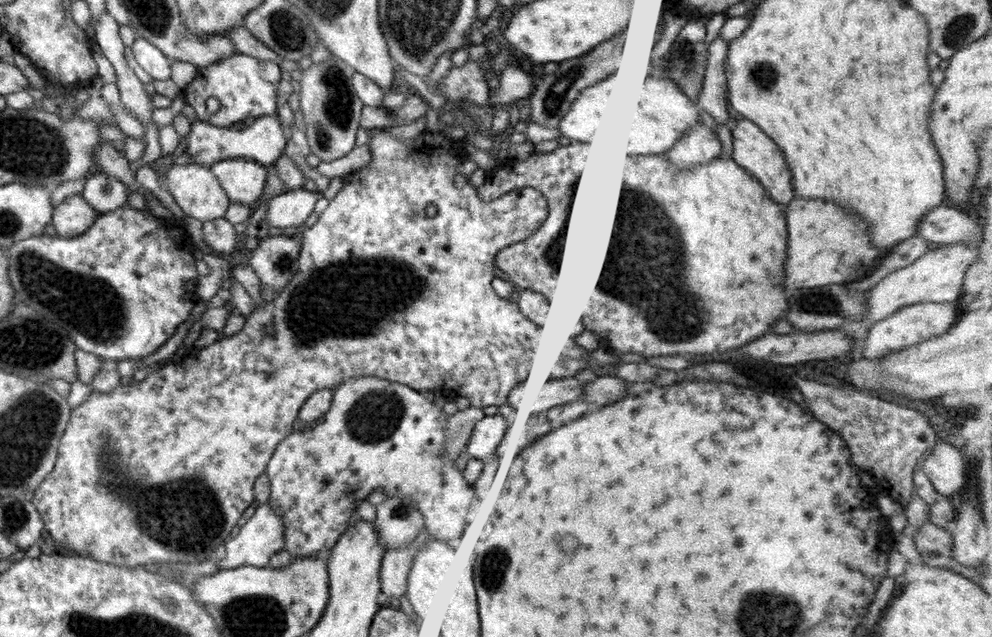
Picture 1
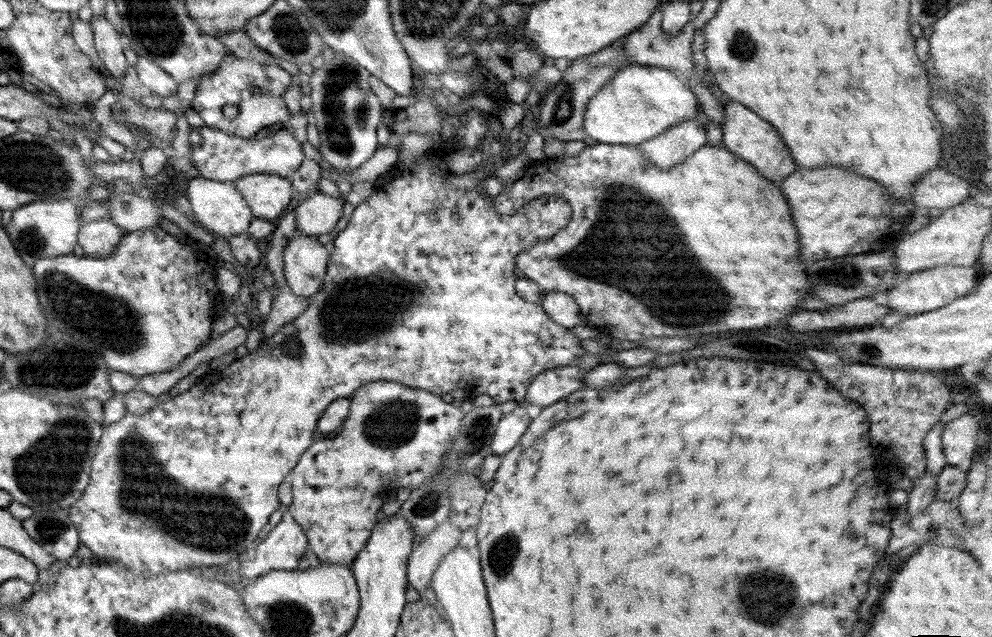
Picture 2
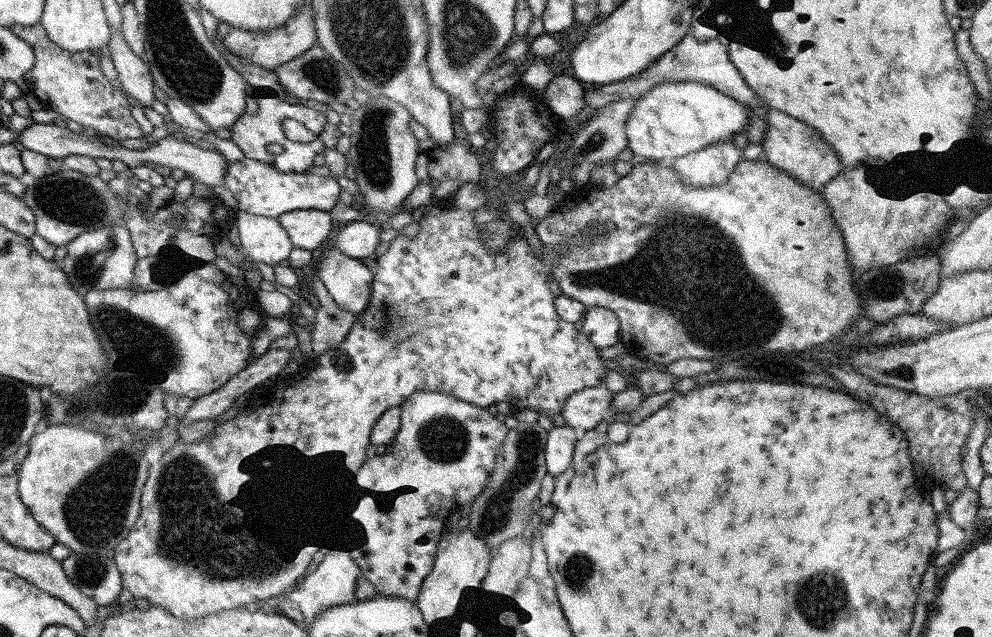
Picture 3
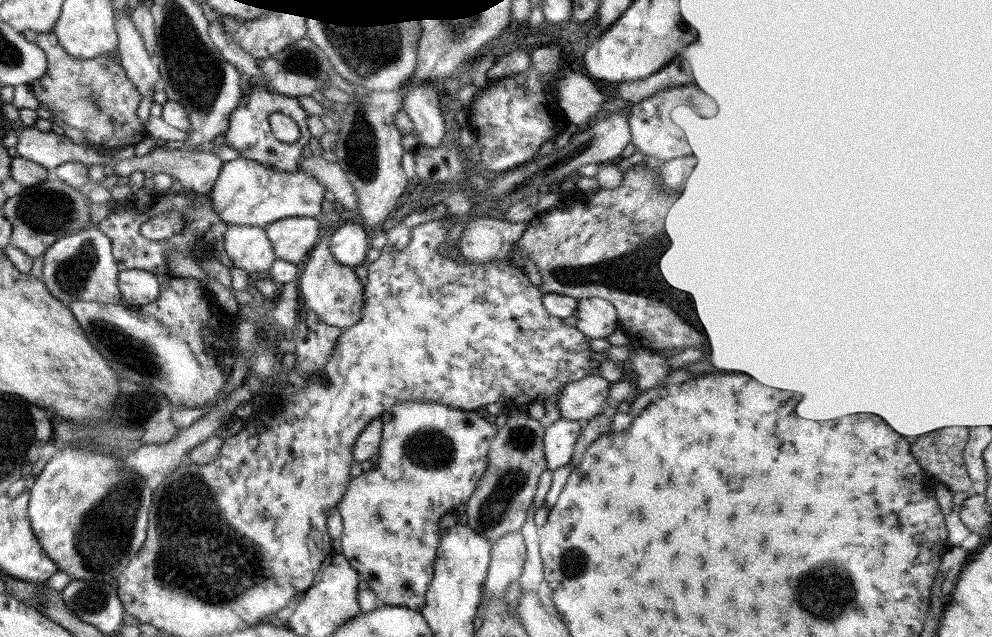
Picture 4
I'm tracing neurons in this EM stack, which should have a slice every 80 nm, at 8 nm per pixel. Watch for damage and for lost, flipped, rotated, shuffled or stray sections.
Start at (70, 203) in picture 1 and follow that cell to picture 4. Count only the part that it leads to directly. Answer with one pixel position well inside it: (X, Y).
(137, 288)

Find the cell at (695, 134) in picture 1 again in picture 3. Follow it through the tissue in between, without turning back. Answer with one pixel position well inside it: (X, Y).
(713, 165)

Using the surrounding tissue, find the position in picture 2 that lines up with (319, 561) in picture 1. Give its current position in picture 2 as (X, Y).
(345, 562)

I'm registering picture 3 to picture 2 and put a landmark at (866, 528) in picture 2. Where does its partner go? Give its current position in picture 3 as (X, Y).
(909, 531)

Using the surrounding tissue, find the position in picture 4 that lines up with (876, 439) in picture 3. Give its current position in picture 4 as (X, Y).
(875, 442)

